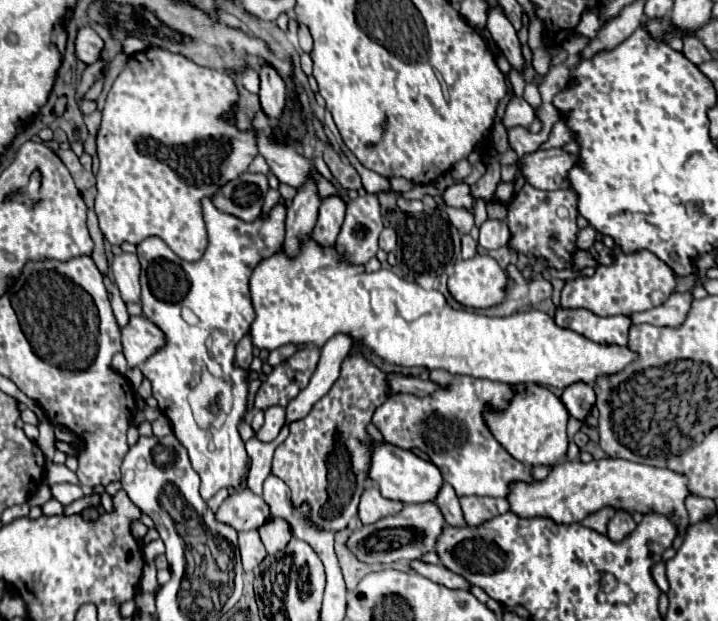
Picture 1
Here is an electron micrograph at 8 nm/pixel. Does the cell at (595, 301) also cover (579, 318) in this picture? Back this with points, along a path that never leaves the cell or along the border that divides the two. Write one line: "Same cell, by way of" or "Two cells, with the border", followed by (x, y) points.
Two cells, with the border (561, 306), (572, 309), (586, 308), (597, 316), (625, 315), (631, 317)

